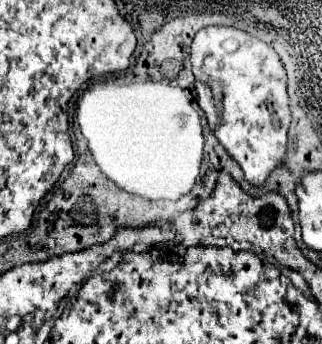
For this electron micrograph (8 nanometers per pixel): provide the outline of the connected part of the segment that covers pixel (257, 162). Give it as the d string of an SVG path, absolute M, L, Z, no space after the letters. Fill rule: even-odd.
M212 25L196 33L192 41L190 61L192 61L192 73L196 77L198 105L206 113L210 129L214 131L222 147L228 151L228 155L242 167L246 181L256 187L262 187L264 179L268 179L270 173L282 167L286 161L288 127L292 121L292 111L288 105L288 85L286 85L288 75L280 55L272 49L272 45L252 37L242 29Z

